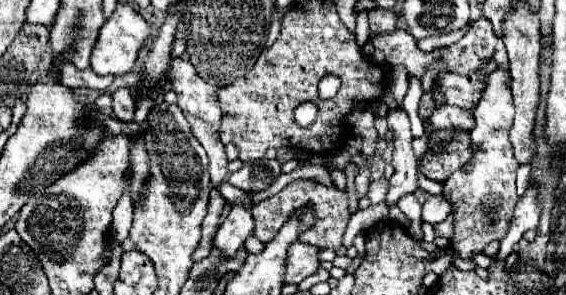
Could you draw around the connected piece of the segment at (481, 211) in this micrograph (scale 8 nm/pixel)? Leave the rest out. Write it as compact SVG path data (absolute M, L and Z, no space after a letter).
M497 66L489 78L487 88L481 94L473 110L475 128L469 132L471 136L471 160L457 172L453 172L443 182L443 196L453 204L453 238L449 240L449 248L459 258L473 258L483 252L483 248L497 240L501 242L509 230L513 208L519 200L515 190L515 172L517 160L513 154L513 146L509 142L509 130L515 114L513 94L511 94L511 72L509 68Z

